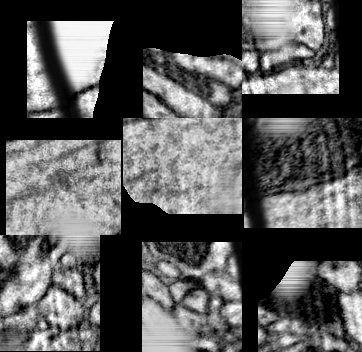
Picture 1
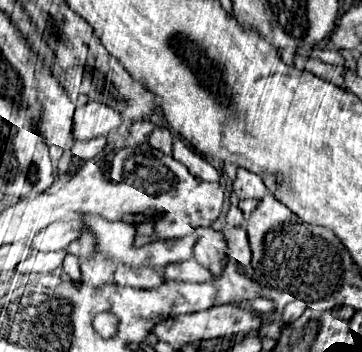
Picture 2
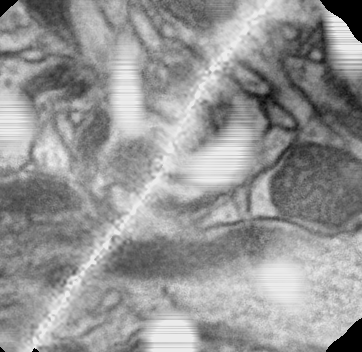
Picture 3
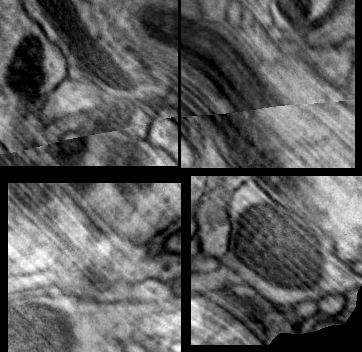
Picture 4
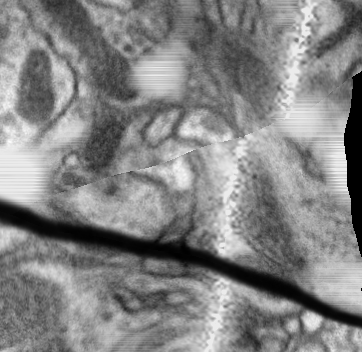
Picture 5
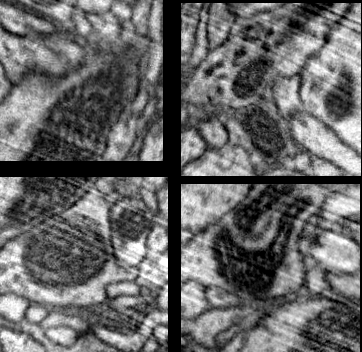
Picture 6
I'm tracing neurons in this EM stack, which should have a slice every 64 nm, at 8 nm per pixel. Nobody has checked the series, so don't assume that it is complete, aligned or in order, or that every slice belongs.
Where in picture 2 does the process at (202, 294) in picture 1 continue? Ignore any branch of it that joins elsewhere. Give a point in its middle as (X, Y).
(94, 272)

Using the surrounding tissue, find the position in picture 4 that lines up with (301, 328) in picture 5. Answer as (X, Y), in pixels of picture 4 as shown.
(318, 312)

